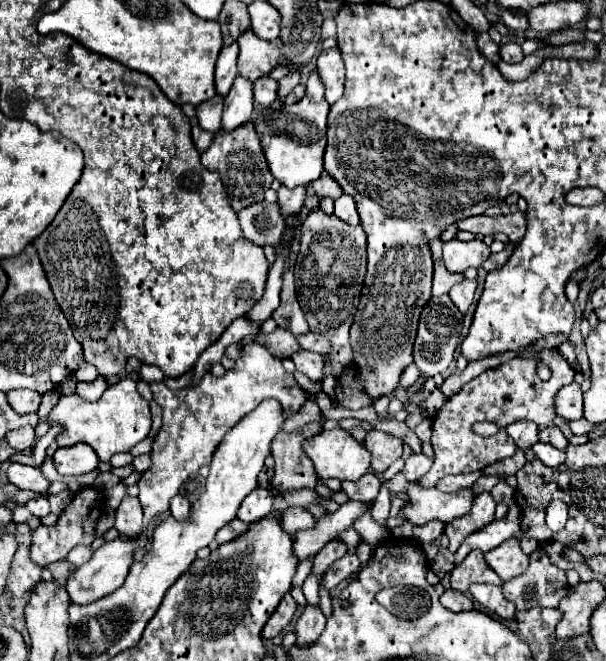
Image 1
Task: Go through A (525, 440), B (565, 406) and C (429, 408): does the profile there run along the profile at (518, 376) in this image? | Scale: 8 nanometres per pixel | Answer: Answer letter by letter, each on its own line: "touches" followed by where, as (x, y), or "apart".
A: touches (517, 421)
B: touches (557, 394)
C: touches (440, 408)

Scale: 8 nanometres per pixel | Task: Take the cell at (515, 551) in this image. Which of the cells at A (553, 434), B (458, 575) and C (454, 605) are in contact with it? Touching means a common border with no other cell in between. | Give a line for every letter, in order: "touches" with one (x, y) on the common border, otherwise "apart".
A: apart
B: touches (492, 568)
C: apart

